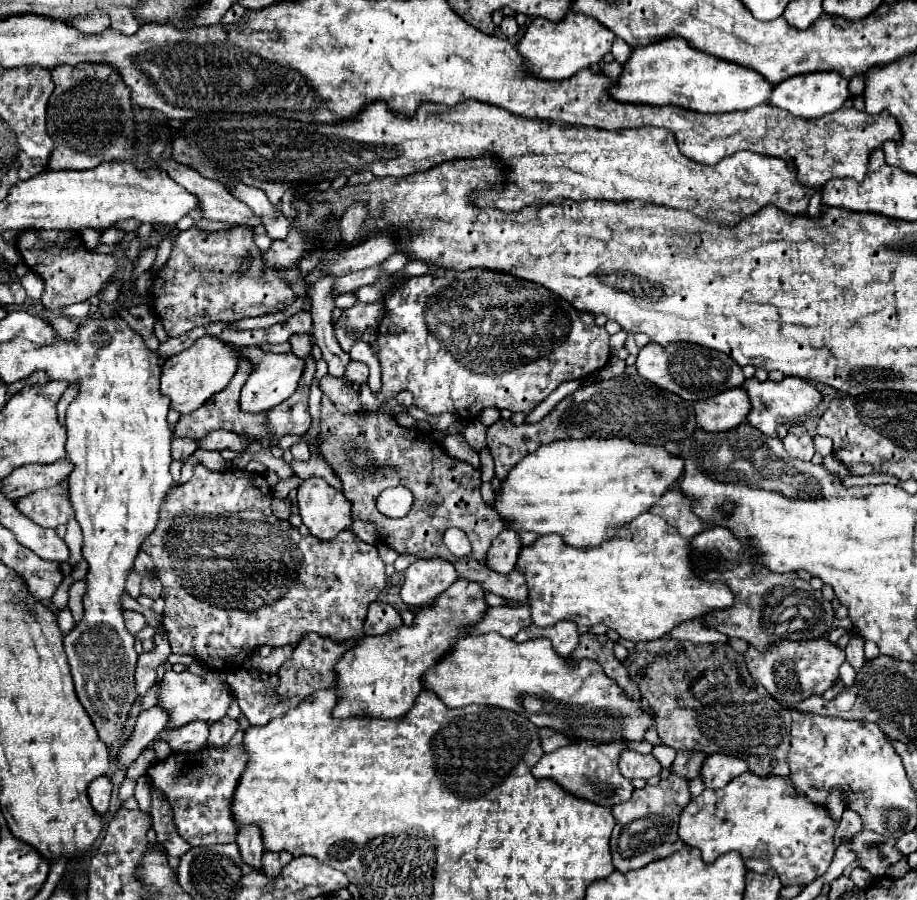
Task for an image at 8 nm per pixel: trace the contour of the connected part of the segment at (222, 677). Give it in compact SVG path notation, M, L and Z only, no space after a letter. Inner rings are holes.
M188 669L180 673L166 671L158 703L170 713L170 723L174 727L182 727L190 721L206 721L208 725L212 725L226 715L232 703L232 691L226 683L226 673L222 671L208 671L206 675L194 675Z

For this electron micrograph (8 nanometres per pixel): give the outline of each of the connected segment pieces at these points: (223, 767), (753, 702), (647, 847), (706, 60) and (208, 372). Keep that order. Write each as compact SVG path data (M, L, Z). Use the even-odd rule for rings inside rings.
M236 745L230 749L214 749L208 747L204 751L194 751L194 753L172 753L170 757L158 761L156 765L152 765L146 771L146 777L150 781L150 791L158 791L168 805L174 811L174 825L178 829L178 835L188 841L192 847L202 847L202 845L214 845L214 843L234 843L236 835L238 835L238 823L234 821L232 815L232 799L240 781L240 775L248 763L248 751L244 749L244 745ZM208 755L208 761L202 763L200 757Z
M662 637L650 643L636 643L622 665L628 669L630 679L636 681L642 697L656 711L656 731L664 745L676 751L696 749L704 753L728 753L744 759L748 769L756 775L790 777L788 751L792 713L750 677L744 655L734 651L730 643L690 643Z
M672 773L668 779L662 779L654 787L646 785L644 789L634 789L630 801L612 807L612 813L616 817L616 827L612 831L610 849L616 871L624 873L630 869L640 869L650 861L668 857L686 847L686 843L678 839L678 817L682 807L686 807L686 803L690 803L692 799L688 785L690 779Z
M680 37L634 47L630 59L622 65L616 85L610 87L610 95L620 103L680 105L698 113L730 113L750 109L754 105L766 103L770 91L772 85L766 83L760 73L690 49Z
M204 335L200 337L190 349L172 355L170 359L164 361L162 365L162 377L160 377L160 391L162 395L170 397L170 407L178 413L190 413L194 409L198 409L202 403L206 403L206 399L210 399L212 395L220 393L230 379L236 375L238 371L238 363L246 359L240 351L236 351L230 343L212 337L212 335Z

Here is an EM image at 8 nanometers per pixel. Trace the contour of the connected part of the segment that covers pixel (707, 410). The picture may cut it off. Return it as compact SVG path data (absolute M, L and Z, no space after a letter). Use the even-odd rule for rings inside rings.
M742 387L728 389L716 397L694 403L698 425L708 433L726 433L746 423L750 413L750 397Z

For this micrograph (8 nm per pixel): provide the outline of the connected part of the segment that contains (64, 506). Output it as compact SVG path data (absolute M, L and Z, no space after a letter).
M54 485L42 491L34 491L16 501L20 513L46 529L56 529L58 525L66 525L74 517L74 509L70 507L68 491L62 485Z

